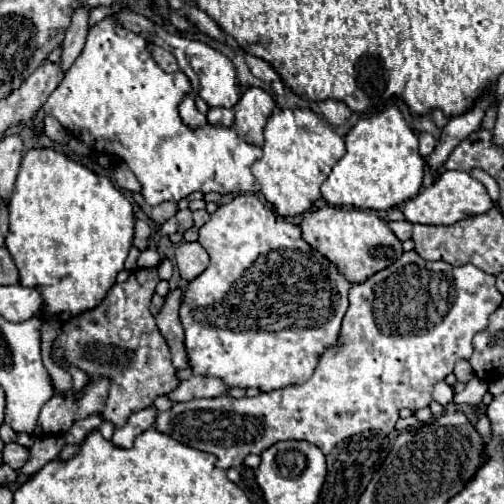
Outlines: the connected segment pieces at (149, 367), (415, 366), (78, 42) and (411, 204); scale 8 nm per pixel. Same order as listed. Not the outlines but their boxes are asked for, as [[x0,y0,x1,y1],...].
[[53,267,179,429],[155,251,503,469],[61,5,89,71],[403,171,493,225]]

